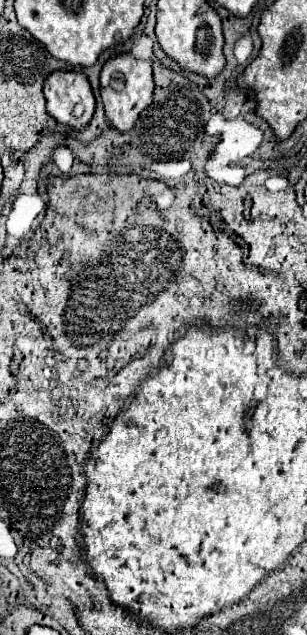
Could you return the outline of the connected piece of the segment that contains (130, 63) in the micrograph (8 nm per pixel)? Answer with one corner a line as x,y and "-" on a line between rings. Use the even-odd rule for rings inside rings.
130,53
112,57
110,61
106,61
106,65
102,67
102,73
100,73
100,97
102,97
104,109
106,109
108,123
120,133
130,131
136,125
142,111
146,107
150,107
154,101
152,63
136,59

